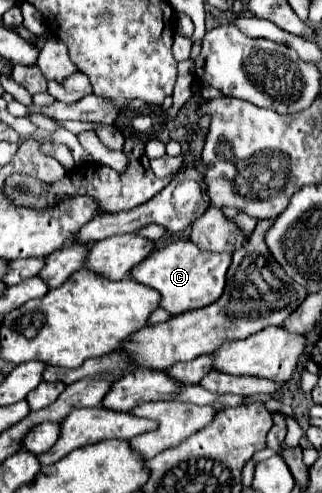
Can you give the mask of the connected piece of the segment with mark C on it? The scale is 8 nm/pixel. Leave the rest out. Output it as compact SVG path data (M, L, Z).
M175 241L153 251L147 259L137 263L131 271L131 277L161 293L159 307L165 309L169 315L185 313L191 309L207 307L219 299L225 287L225 275L231 265L231 253L209 253L199 251L191 241Z

